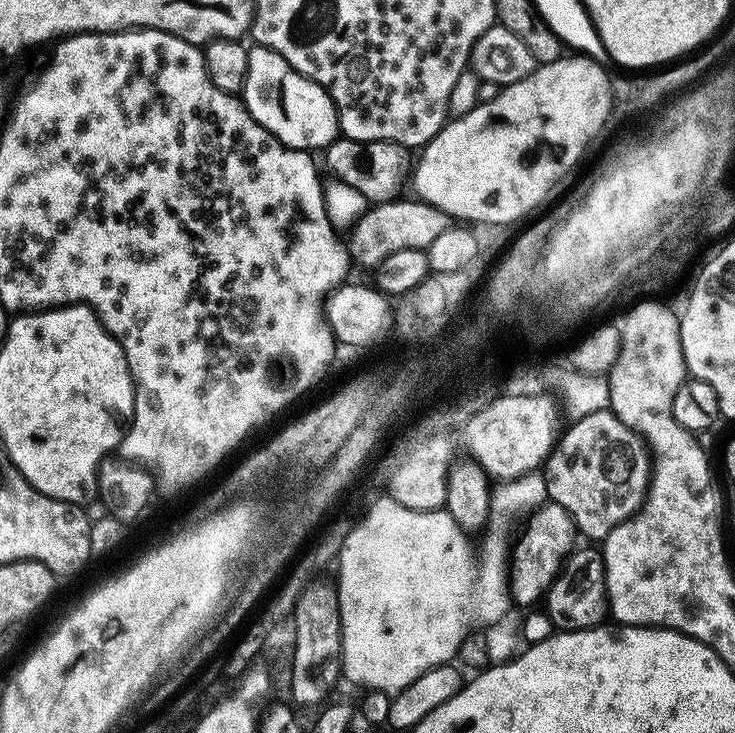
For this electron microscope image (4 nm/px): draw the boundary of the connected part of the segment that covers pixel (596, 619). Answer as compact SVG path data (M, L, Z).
M577 547L564 562L556 579L548 585L546 613L552 620L553 629L562 632L577 632L583 628L599 628L609 615L608 583L604 573L604 553L599 547Z

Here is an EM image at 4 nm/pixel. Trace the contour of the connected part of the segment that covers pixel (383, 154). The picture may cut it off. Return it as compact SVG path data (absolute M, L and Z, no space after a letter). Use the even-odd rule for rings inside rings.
M337 138L328 145L328 166L332 176L337 181L344 182L347 186L356 187L364 195L369 205L386 204L389 200L397 199L404 188L404 183L409 183L410 169L414 160L409 149L396 143L395 140L349 140Z

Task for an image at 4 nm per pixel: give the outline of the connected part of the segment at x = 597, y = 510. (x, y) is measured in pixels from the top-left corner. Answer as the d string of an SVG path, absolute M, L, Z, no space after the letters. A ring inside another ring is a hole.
M605 410L603 412L587 412L586 415L573 419L571 423L572 425L570 425L561 436L559 433L558 439L555 441L554 447L552 451L549 452L547 461L542 468L544 483L548 485L547 499L553 504L562 506L562 510L566 510L572 515L572 520L576 523L581 537L589 536L589 538L592 539L589 541L602 542L608 537L610 530L616 527L621 520L625 519L626 511L624 512L624 503L631 498L633 493L640 496L647 491L647 486L650 482L650 454L646 449L643 439L637 435L636 431L633 430L633 428L625 426L625 424L610 410Z

